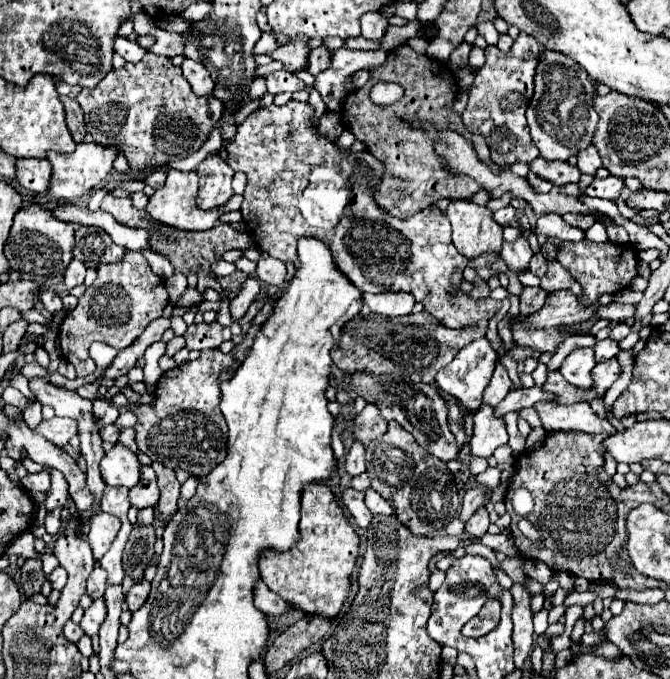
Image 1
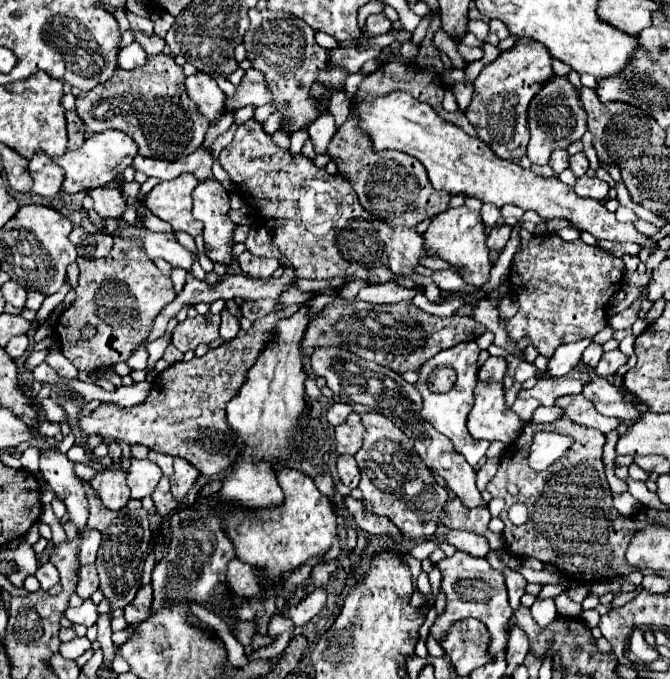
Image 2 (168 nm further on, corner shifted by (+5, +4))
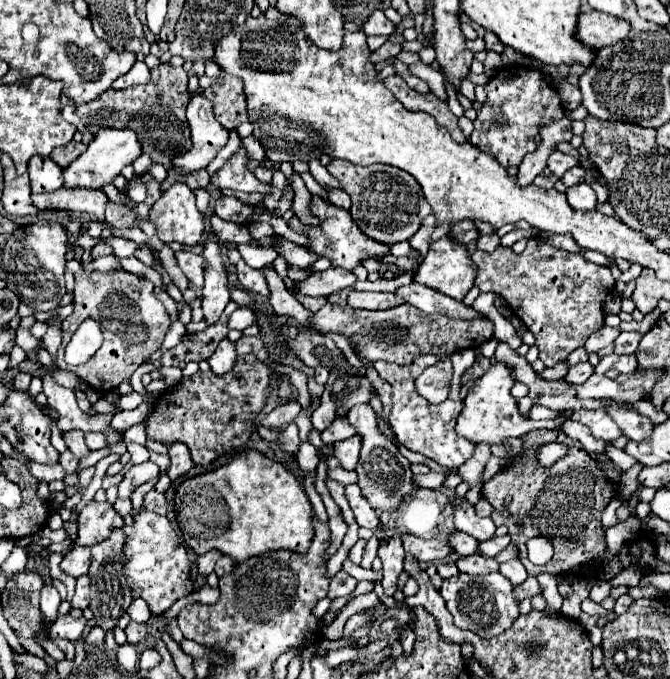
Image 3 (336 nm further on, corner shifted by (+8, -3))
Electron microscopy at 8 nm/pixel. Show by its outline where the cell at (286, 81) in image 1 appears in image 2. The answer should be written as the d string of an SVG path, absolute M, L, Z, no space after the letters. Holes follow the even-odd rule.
M247 69L235 95L225 99L225 109L237 111L241 107L259 107L269 103L269 95L265 95L265 77L257 69Z

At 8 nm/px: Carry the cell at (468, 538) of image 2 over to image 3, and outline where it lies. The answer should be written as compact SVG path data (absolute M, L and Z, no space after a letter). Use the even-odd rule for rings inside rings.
M472 554L472 556L460 556L456 560L456 566L460 572L466 574L488 574L488 572L496 572L498 570L498 562L494 558L484 558L480 554Z

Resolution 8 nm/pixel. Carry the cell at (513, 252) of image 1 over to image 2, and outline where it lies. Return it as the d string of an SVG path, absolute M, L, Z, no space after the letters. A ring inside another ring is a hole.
M499 223L499 225L495 225L495 227L489 231L489 235L487 235L487 247L489 247L489 249L503 251L505 243L509 241L509 237L511 237L511 227Z

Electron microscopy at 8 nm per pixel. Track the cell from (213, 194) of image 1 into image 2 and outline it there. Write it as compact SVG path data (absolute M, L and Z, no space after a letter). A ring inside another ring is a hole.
M207 179L197 185L193 193L193 217L203 221L205 255L213 263L231 265L233 261L233 231L235 225L229 219L229 195L221 183Z

